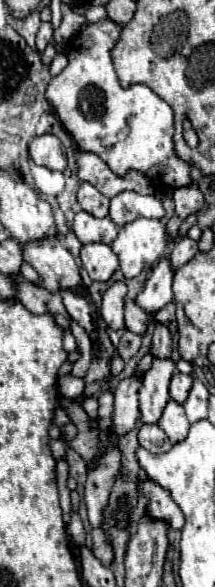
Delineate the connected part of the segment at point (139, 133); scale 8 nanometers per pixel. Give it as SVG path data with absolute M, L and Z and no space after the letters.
M103 19L99 23L87 25L81 35L81 45L75 45L69 53L69 65L57 75L51 77L49 87L45 91L47 101L53 105L57 117L65 125L65 129L71 133L71 137L77 141L79 149L97 153L113 173L127 173L127 171L141 171L141 173L157 173L161 177L169 177L173 181L173 187L185 187L191 183L189 177L189 163L181 161L173 151L173 109L157 97L147 85L133 85L131 89L123 89L119 85L119 79L115 75L113 63L111 63L111 49L119 41L121 25L113 23L111 19Z

